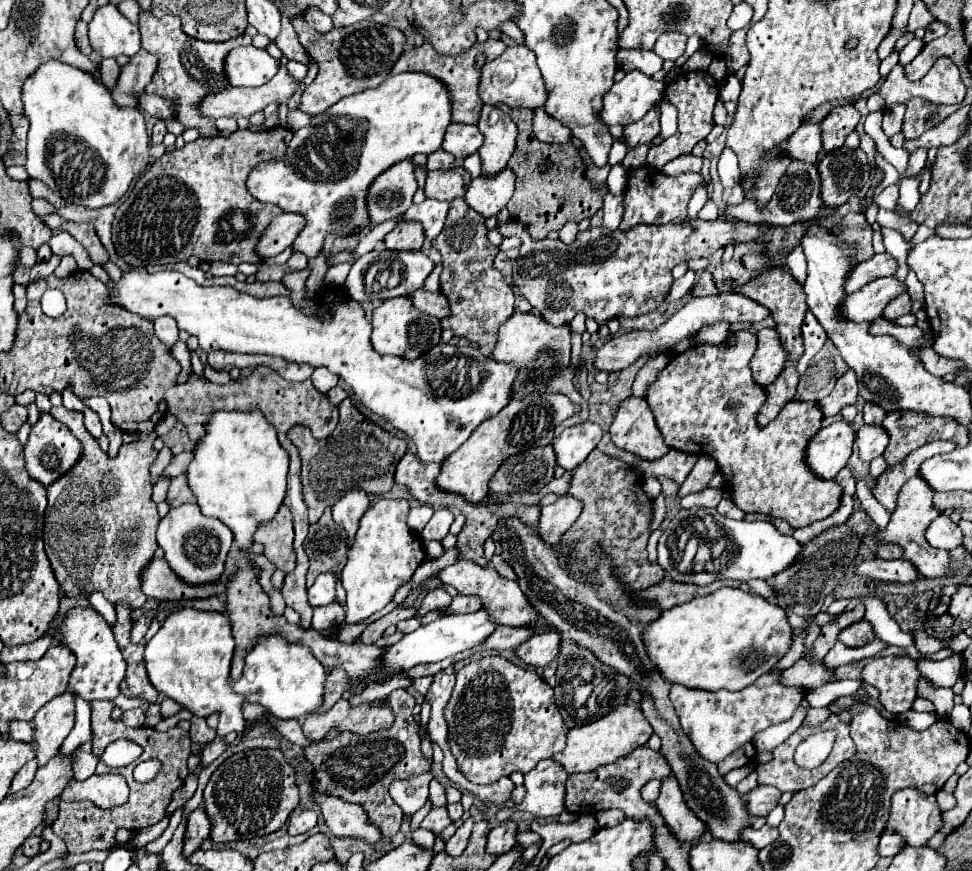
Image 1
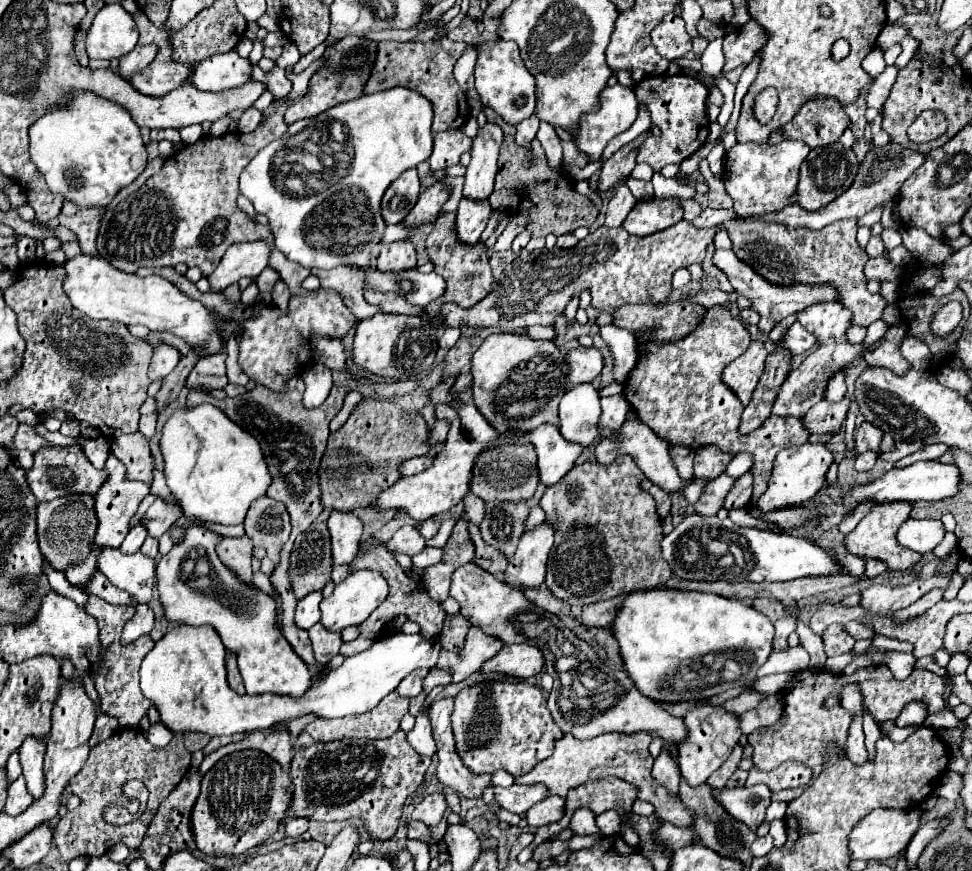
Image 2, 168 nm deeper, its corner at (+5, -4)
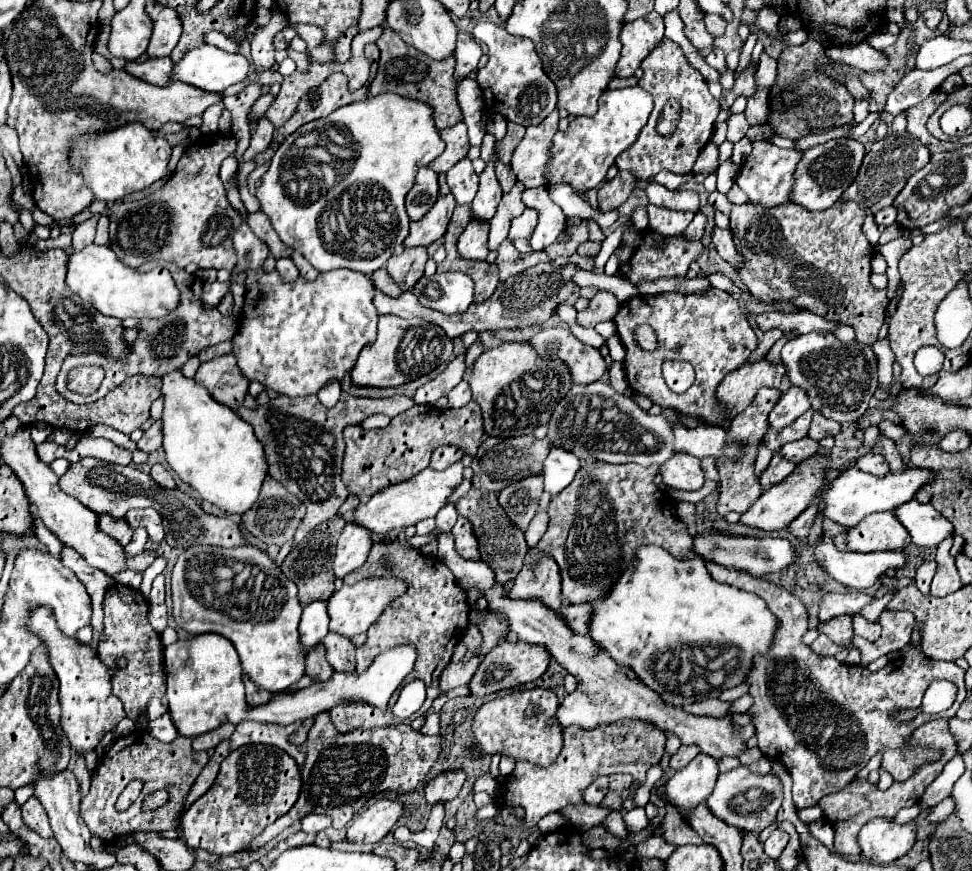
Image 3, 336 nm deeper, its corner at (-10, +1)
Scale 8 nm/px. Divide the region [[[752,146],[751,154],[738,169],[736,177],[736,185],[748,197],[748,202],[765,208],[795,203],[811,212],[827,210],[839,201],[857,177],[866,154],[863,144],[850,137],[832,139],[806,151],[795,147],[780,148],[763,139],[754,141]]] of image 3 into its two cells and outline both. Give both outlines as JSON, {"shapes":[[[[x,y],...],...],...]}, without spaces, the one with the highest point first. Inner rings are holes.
{"shapes":[[[[850,137],[832,139],[808,148],[799,164],[796,164],[792,203],[799,204],[799,207],[807,208],[811,212],[831,208],[857,177],[865,154],[863,144]]],[[[763,139],[754,141],[752,146],[751,154],[738,169],[736,185],[748,197],[748,202],[760,204],[765,208],[775,208],[775,206],[792,203],[791,195],[796,164],[801,161],[804,151],[799,151],[795,147],[780,148],[769,140]]]]}

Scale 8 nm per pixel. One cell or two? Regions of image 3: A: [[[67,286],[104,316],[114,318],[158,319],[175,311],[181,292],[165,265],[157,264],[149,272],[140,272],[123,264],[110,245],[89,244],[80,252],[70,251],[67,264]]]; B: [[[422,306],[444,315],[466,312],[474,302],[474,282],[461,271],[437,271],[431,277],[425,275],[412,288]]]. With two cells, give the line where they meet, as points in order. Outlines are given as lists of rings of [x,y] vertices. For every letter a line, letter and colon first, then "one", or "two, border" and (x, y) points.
A: one
B: one

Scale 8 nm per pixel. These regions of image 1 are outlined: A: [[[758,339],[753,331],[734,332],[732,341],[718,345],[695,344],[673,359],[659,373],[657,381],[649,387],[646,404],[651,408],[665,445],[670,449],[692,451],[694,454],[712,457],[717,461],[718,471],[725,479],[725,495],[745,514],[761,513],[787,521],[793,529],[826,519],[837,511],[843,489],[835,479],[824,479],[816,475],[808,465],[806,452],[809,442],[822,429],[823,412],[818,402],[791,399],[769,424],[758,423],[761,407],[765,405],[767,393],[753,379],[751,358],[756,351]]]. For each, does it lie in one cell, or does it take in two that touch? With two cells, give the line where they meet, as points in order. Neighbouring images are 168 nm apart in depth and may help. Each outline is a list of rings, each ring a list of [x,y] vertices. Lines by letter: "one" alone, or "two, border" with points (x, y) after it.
A: one

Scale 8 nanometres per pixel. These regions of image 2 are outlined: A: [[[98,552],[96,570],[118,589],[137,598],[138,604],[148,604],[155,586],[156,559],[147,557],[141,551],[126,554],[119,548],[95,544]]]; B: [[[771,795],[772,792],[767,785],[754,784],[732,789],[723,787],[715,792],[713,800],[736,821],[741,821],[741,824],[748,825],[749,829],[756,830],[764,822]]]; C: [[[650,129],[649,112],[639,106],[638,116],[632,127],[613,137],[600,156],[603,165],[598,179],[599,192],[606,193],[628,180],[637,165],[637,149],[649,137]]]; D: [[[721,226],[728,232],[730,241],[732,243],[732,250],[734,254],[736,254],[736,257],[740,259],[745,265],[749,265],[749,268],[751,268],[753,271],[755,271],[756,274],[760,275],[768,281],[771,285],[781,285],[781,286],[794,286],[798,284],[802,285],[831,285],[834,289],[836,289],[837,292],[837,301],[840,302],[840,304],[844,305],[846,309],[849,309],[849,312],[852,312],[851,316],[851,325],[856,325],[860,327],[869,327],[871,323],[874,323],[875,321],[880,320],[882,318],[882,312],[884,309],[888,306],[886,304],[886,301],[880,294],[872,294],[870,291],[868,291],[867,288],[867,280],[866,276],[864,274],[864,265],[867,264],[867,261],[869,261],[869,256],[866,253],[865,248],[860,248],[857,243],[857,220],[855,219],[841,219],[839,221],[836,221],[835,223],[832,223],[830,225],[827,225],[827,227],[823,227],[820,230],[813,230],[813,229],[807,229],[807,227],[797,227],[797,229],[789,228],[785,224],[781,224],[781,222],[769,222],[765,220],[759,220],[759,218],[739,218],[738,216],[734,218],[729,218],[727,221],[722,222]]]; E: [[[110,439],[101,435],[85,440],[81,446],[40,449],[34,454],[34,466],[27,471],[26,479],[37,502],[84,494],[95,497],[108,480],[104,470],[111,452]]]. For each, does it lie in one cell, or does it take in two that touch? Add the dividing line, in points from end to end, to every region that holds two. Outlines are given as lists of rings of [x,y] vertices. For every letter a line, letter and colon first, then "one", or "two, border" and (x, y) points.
A: one
B: one
C: two, border (649, 131), (642, 132), (634, 140), (621, 146), (602, 163)
D: one
E: two, border (81, 446), (81, 451), (89, 462), (96, 468), (103, 470)

